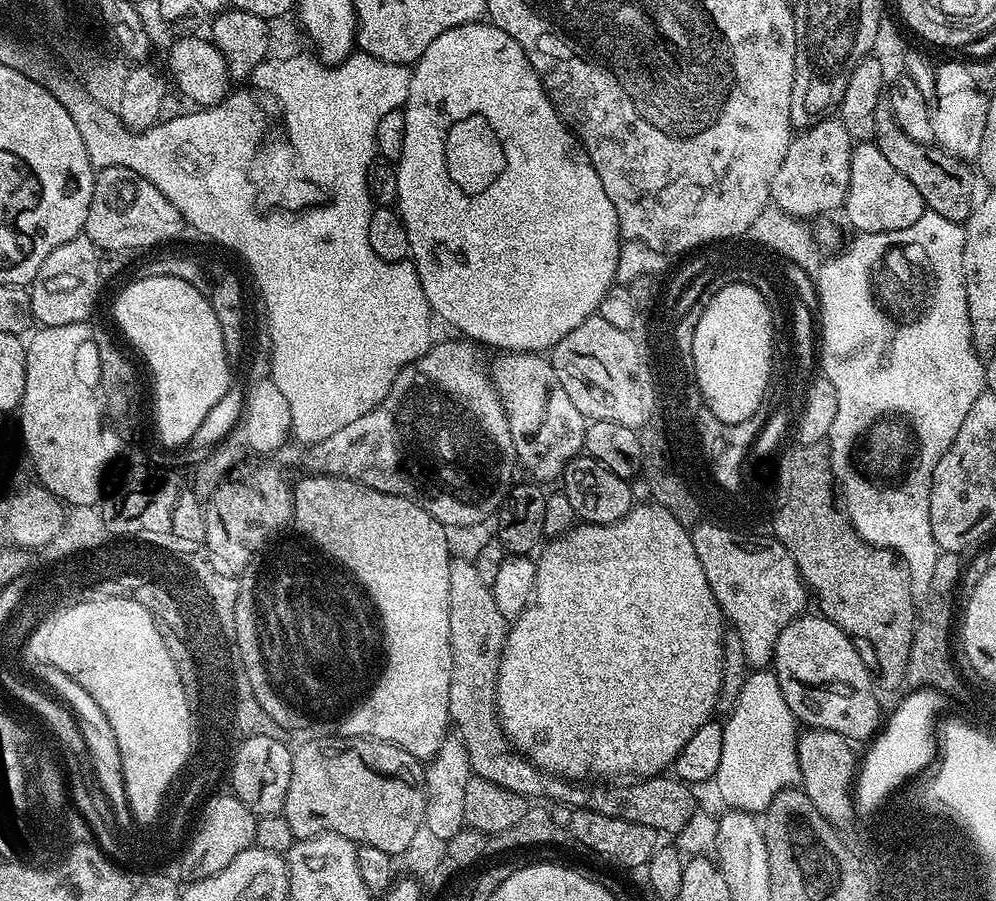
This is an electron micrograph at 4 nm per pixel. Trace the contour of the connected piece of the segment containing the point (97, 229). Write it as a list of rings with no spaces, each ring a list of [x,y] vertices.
[[[112,165],[96,172],[94,194],[90,198],[90,210],[86,214],[83,235],[95,242],[97,249],[138,250],[152,248],[172,240],[186,225],[182,214],[162,194],[159,184],[151,184],[134,170]]]

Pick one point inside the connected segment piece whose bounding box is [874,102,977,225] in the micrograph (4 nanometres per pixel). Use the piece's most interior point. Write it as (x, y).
(946, 184)

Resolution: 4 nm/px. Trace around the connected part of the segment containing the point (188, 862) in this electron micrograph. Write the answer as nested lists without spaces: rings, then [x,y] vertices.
[[[235,794],[228,796],[212,796],[204,813],[200,816],[200,825],[180,860],[180,868],[188,875],[189,881],[210,878],[218,874],[218,870],[226,870],[242,850],[253,847],[256,843],[256,817],[253,812],[239,800]]]

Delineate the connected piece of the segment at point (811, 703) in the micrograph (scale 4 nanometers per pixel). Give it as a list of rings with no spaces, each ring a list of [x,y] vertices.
[[[819,614],[808,615],[797,616],[784,627],[782,634],[778,636],[776,649],[772,652],[771,667],[778,678],[782,698],[786,698],[786,706],[790,706],[801,725],[842,734],[849,742],[871,741],[882,727],[882,716],[880,720],[880,700],[872,689],[873,673],[865,657],[852,637],[847,636],[833,620]]]

